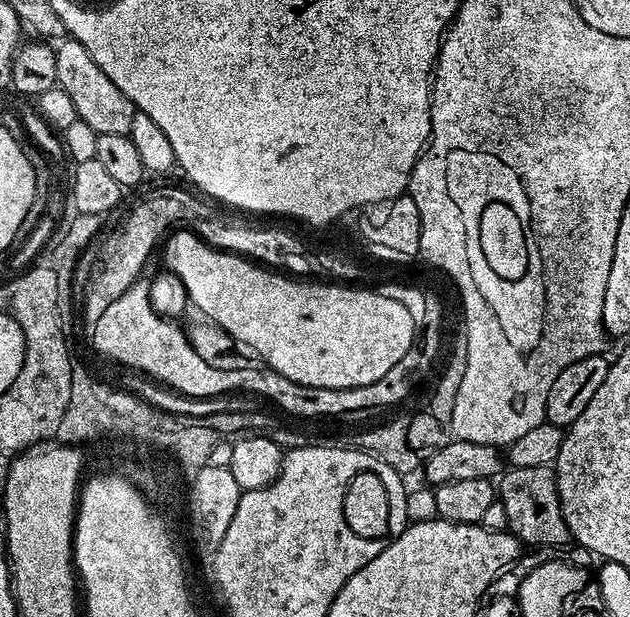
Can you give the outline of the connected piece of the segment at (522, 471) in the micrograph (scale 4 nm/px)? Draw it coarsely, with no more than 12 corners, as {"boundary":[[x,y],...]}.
{"boundary":[[551,466],[507,468],[496,497],[523,546],[571,544]]}

